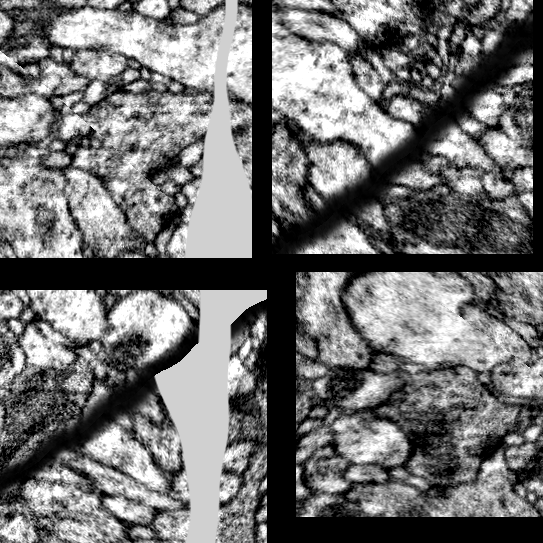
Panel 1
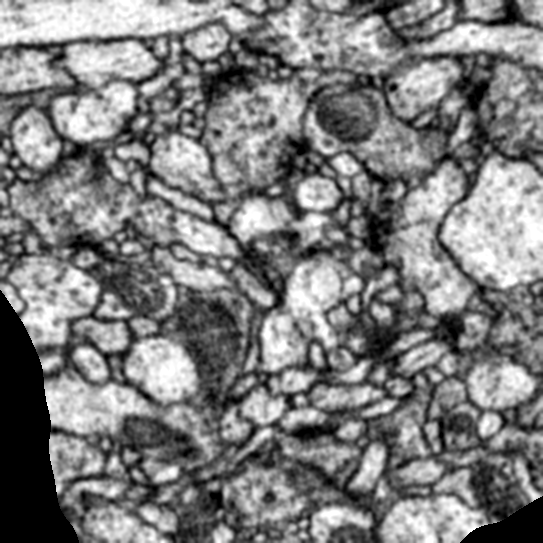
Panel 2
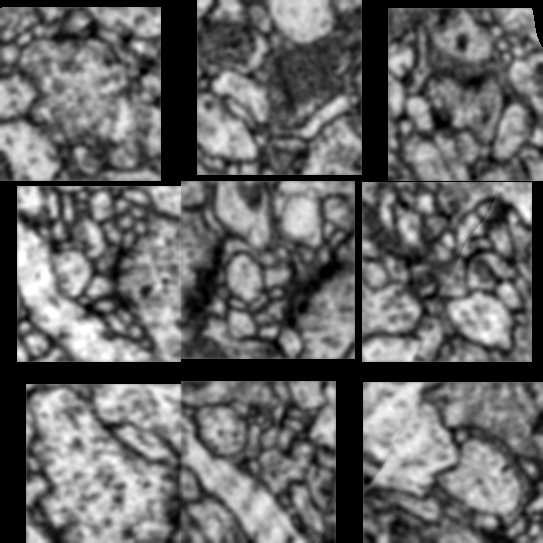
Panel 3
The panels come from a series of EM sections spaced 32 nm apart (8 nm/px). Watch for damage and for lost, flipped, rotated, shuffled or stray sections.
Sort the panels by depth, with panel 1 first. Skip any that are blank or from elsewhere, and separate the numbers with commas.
1, 3, 2

